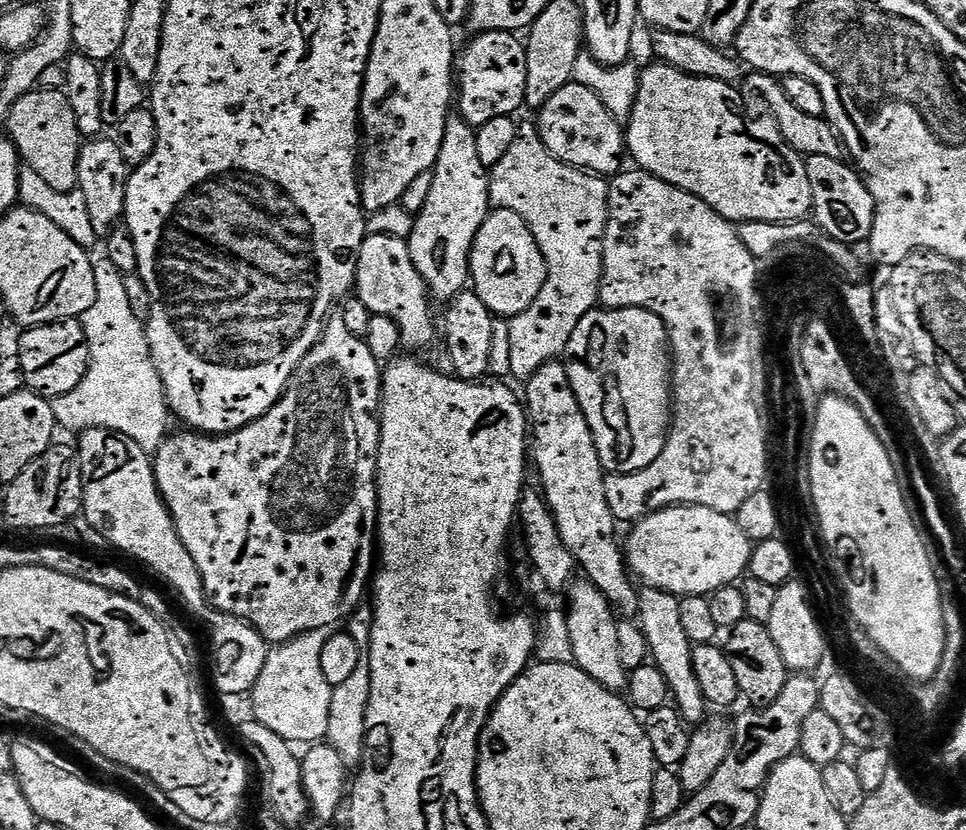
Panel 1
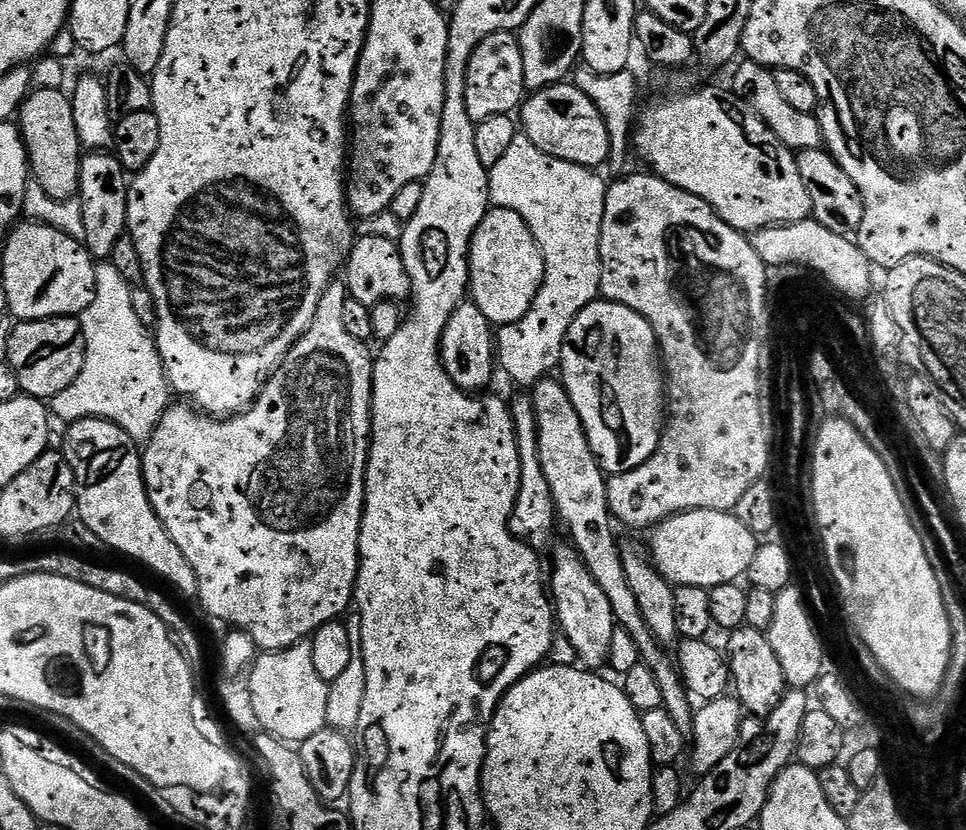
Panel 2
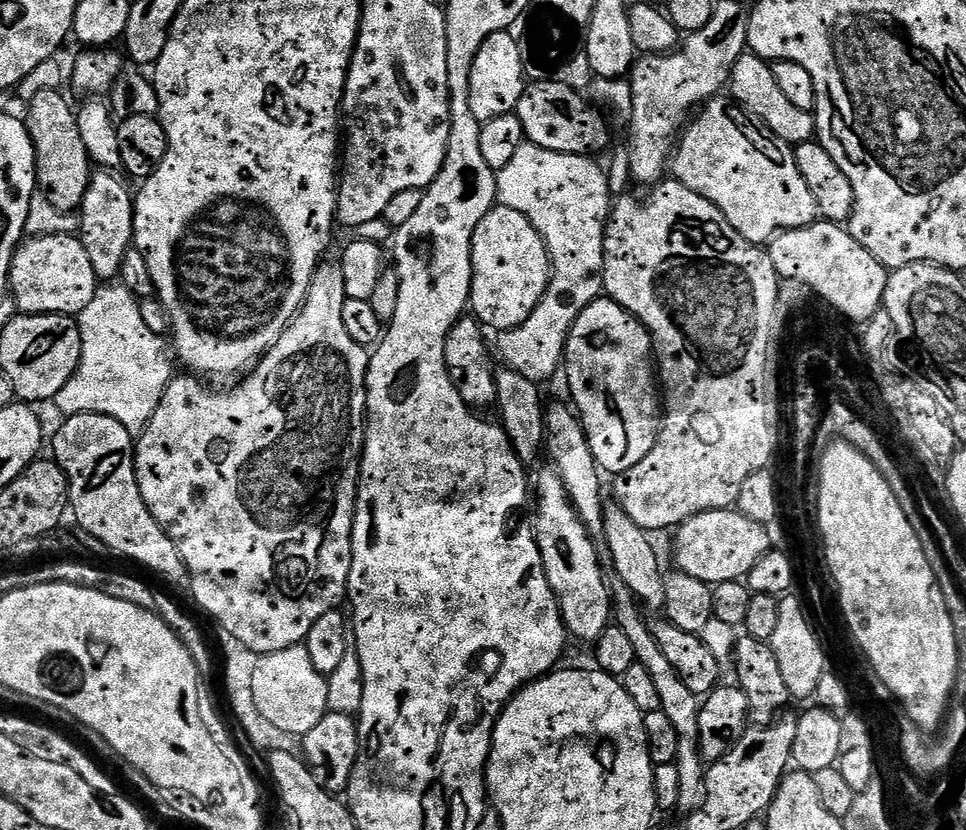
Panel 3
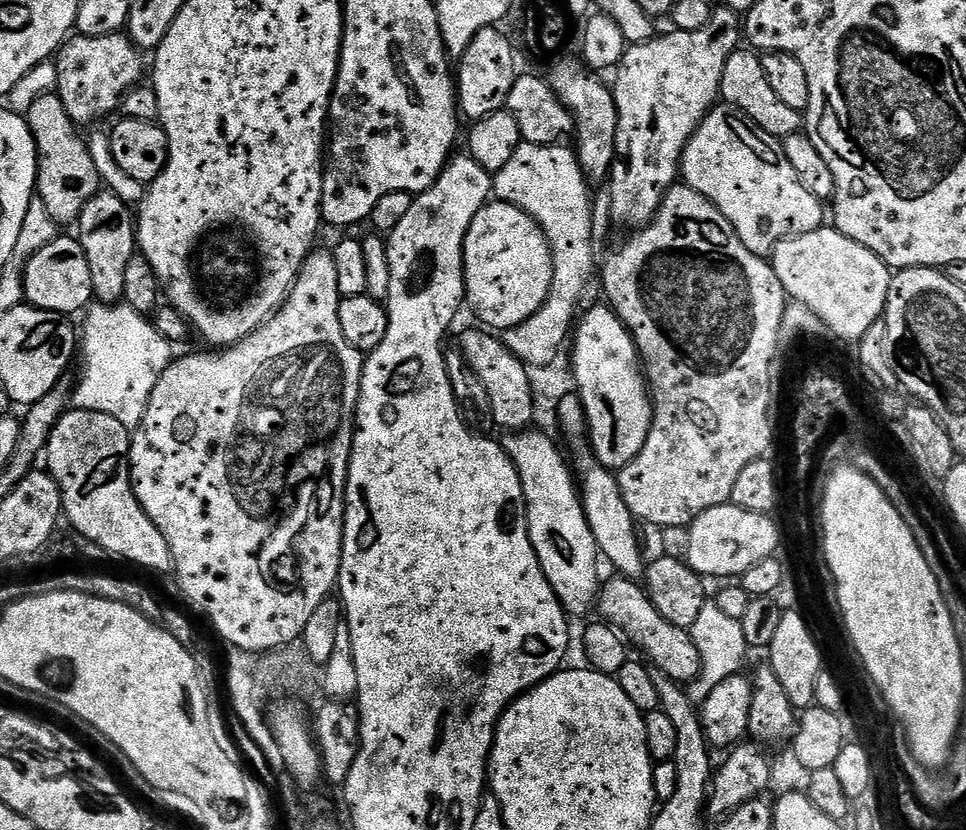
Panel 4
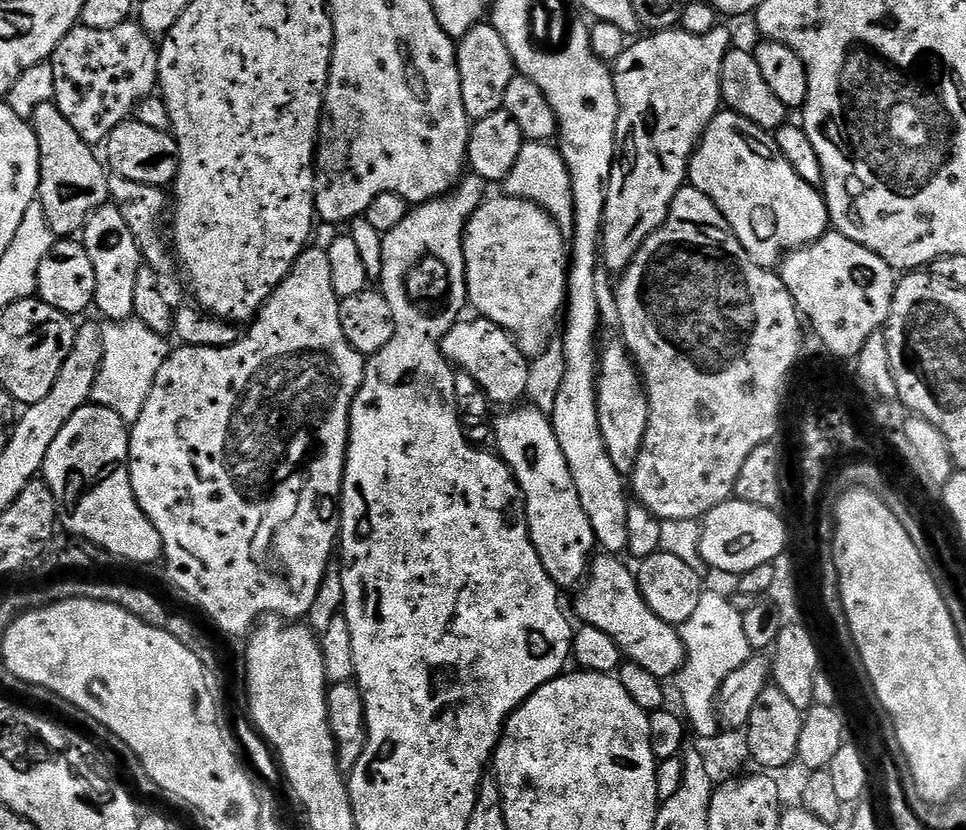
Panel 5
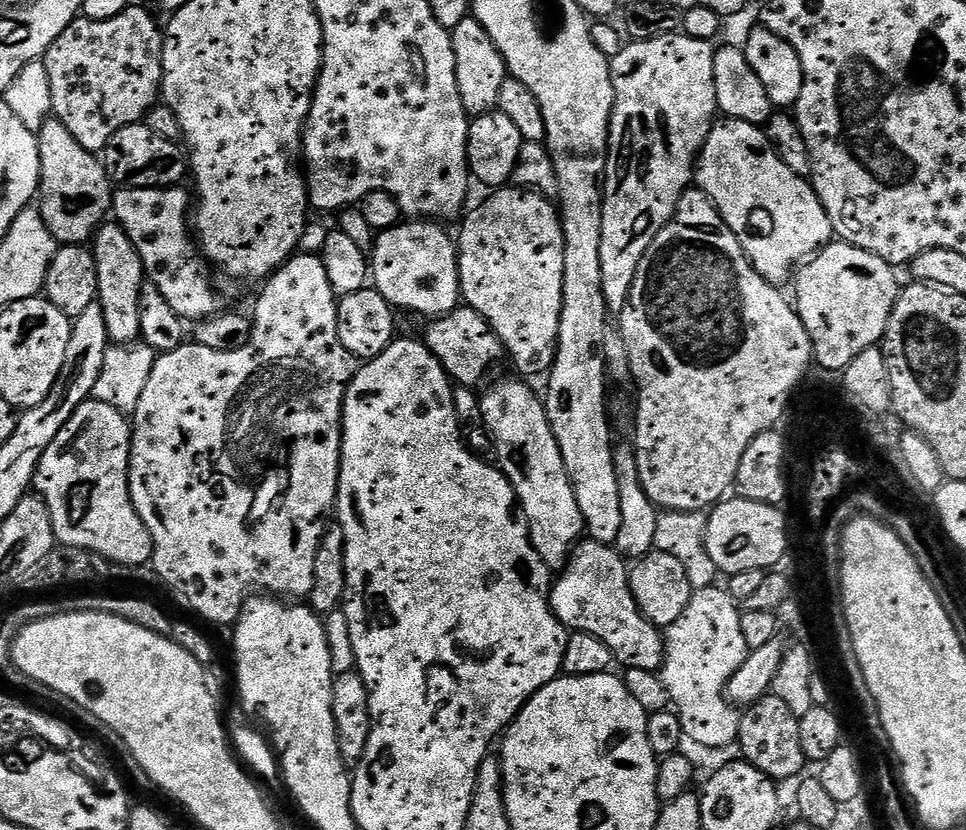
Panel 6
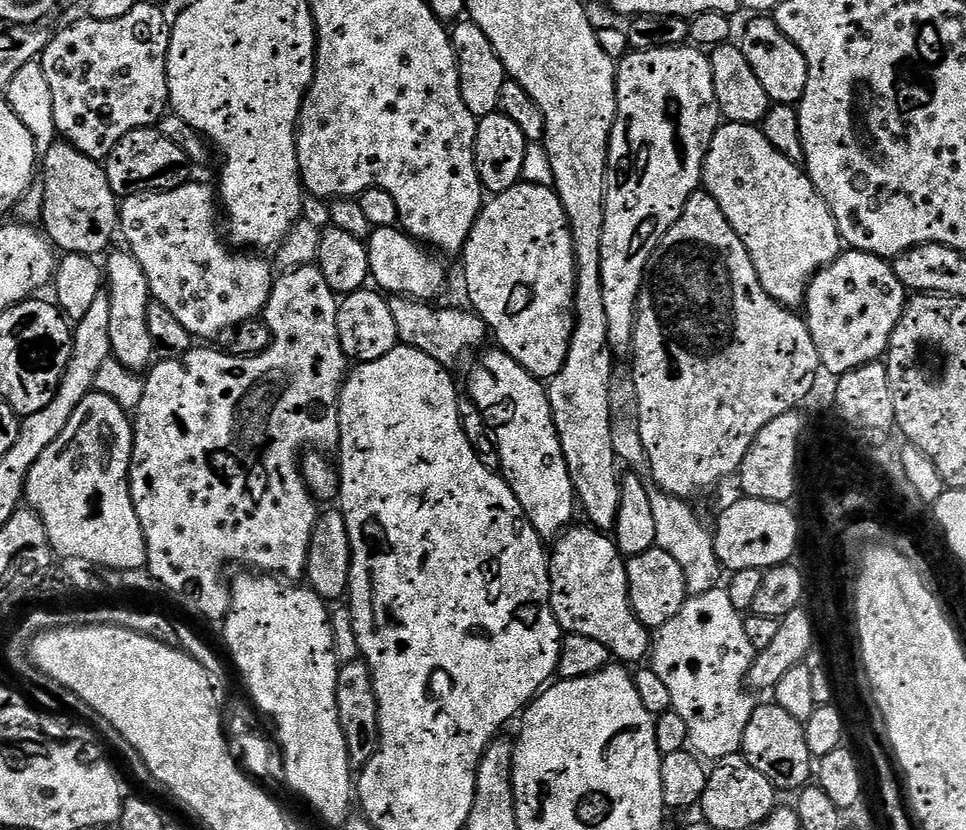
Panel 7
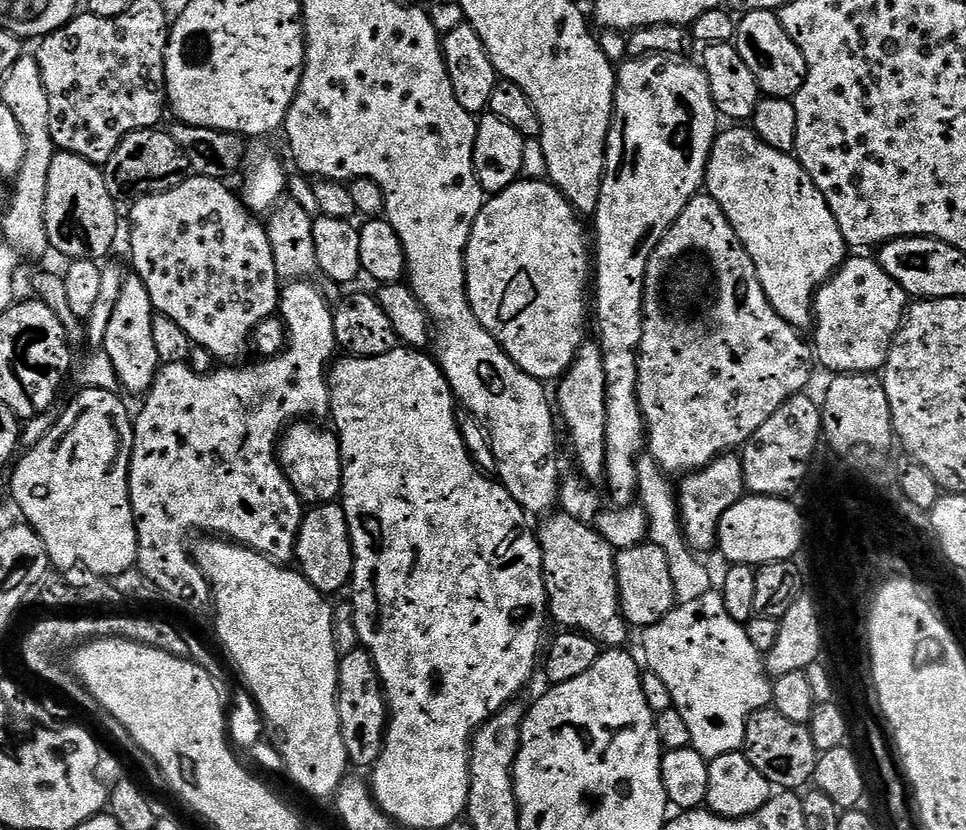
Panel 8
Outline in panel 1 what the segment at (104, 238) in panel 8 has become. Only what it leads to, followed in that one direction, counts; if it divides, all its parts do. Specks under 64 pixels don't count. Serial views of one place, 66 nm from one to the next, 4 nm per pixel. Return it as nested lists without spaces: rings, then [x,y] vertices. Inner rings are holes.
[[[37,87],[35,92],[18,98],[10,110],[6,135],[16,147],[23,167],[35,170],[54,190],[77,191],[82,137],[64,91]]]

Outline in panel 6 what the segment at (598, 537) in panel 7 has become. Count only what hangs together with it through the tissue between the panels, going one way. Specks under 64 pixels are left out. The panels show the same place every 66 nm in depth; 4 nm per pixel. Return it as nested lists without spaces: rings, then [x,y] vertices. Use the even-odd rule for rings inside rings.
[[[581,539],[568,557],[568,566],[550,588],[552,613],[572,632],[594,634],[610,646],[612,659],[621,669],[659,672],[666,663],[666,645],[661,629],[642,615],[634,602],[625,557],[611,544]]]

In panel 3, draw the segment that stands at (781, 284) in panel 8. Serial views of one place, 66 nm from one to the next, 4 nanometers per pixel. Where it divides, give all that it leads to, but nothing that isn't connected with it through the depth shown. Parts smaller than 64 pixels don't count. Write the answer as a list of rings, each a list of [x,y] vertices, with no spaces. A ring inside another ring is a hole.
[[[724,94],[713,96],[681,131],[670,157],[670,172],[682,186],[718,206],[726,222],[752,244],[767,245],[772,237],[818,219],[816,199],[798,170],[793,145],[779,140]]]

